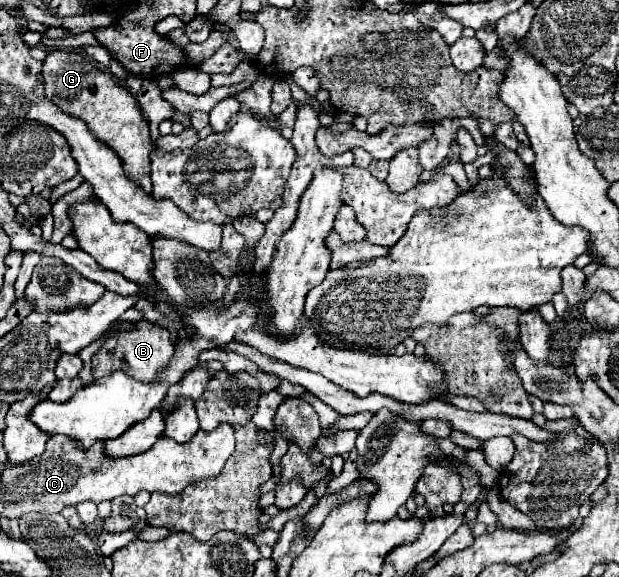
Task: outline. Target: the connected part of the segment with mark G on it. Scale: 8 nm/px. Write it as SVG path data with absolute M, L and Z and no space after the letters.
M56 49L46 55L42 79L46 99L50 99L68 115L82 119L90 127L90 133L96 135L96 139L102 139L102 143L110 145L110 149L114 149L122 159L128 178L144 174L150 176L151 162L148 157L154 149L154 143L150 141L148 123L142 117L140 103L128 89L112 85L110 77L104 71L96 69L92 61L86 61L82 59L82 55L62 49Z

